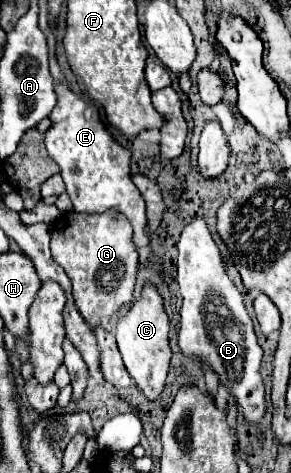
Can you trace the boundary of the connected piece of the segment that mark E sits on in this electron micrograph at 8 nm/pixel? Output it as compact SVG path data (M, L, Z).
M67 83L55 87L57 107L51 113L53 127L45 133L45 147L61 169L65 191L73 203L73 209L77 213L103 213L105 209L113 209L131 221L135 247L147 247L151 237L147 235L145 201L131 181L131 149L121 147L113 139L93 101L79 99L67 89Z

